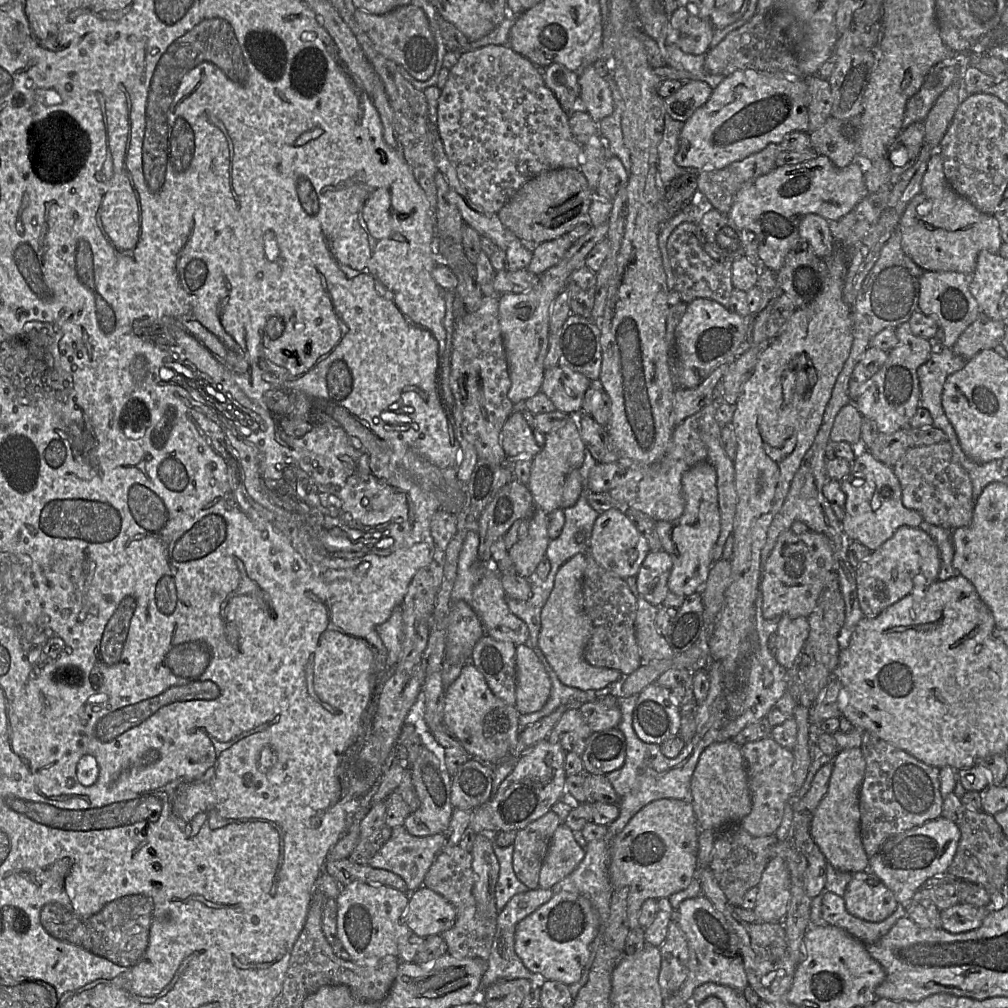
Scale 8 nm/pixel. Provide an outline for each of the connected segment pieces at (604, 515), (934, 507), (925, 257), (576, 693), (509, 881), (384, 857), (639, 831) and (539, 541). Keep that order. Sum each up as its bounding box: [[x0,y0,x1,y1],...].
[[589,509,651,579],[893,441,974,529],[898,153,1002,271],[520,646,597,728],[493,840,529,913],[369,826,447,892],[609,799,700,930],[508,509,550,578]]

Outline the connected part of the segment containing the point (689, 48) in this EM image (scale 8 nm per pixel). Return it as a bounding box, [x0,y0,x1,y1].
[667,6,715,54]

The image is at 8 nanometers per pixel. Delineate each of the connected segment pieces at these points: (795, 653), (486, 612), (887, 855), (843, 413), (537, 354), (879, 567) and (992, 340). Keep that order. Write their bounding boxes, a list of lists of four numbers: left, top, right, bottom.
[[774,616,810,670],[471,568,528,646],[869,816,960,905],[829,402,863,446],[499,222,608,406],[856,527,940,617],[953,312,1005,360]]

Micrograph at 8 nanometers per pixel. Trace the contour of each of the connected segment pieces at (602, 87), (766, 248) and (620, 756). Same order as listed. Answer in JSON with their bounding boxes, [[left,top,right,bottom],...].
[[578,65,614,122],[727,155,867,272],[580,728,625,775]]

